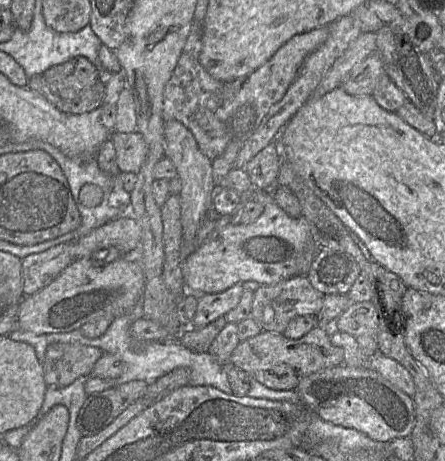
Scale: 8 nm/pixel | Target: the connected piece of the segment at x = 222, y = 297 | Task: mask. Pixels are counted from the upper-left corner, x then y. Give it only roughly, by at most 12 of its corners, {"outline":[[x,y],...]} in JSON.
{"outline":[[238,283],[198,296],[190,327],[202,328],[238,305]]}

